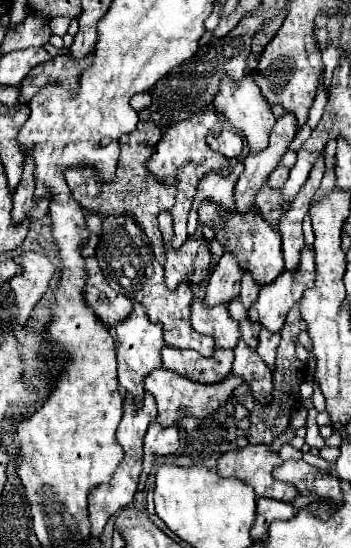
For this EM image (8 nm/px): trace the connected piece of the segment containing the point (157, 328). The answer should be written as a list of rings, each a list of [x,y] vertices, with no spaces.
[[[133,303],[133,311],[119,321],[117,325],[109,327],[111,337],[117,341],[117,361],[119,361],[119,387],[129,391],[135,399],[135,405],[141,405],[143,395],[143,379],[157,367],[161,367],[161,347],[165,345],[161,335],[161,323],[151,323],[145,315],[141,303]]]

